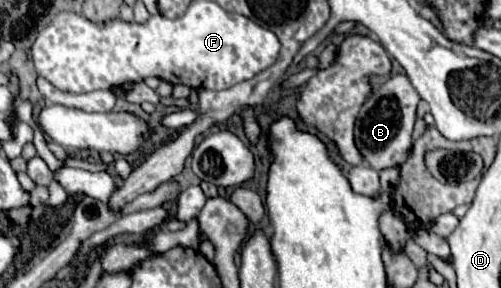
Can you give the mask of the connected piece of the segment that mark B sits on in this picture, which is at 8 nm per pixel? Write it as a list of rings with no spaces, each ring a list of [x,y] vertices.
[[[392,75],[384,85],[380,85],[368,95],[366,103],[362,105],[356,117],[354,137],[356,137],[356,147],[360,149],[364,161],[370,167],[380,171],[386,167],[398,167],[408,159],[412,151],[412,127],[416,121],[418,103],[420,95],[412,87],[408,75]]]

